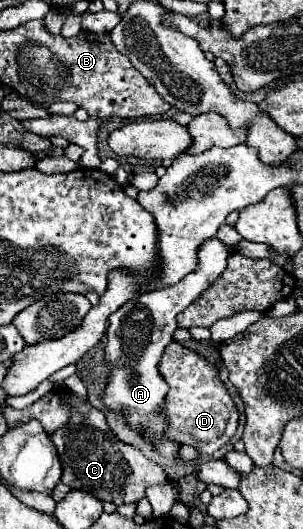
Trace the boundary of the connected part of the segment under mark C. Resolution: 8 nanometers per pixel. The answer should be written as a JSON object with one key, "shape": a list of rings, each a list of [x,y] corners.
{"shape":[[[67,391],[63,399],[67,399],[67,405],[71,405],[71,417],[63,431],[51,433],[51,441],[55,443],[63,465],[61,481],[65,485],[69,485],[71,489],[91,491],[101,501],[113,501],[115,505],[123,505],[143,499],[145,489],[151,483],[167,481],[163,469],[155,461],[149,461],[139,449],[125,445],[115,435],[111,435],[103,411],[95,409],[71,391]]]}

